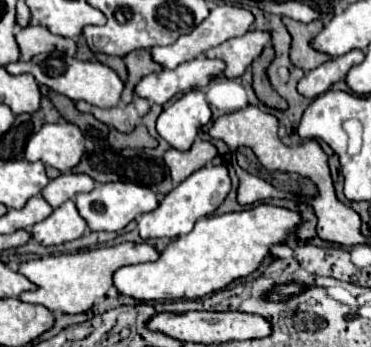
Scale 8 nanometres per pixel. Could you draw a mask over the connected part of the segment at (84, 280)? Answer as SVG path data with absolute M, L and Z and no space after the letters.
M122 242L116 246L102 246L92 250L82 250L76 254L60 254L60 256L48 256L48 258L36 258L26 260L18 266L18 272L24 274L30 282L36 284L36 290L22 292L18 298L22 302L30 304L42 304L44 308L52 312L64 312L64 314L78 314L92 308L96 298L106 296L108 288L112 288L112 274L130 264L142 264L152 262L160 254L154 250L148 242Z

